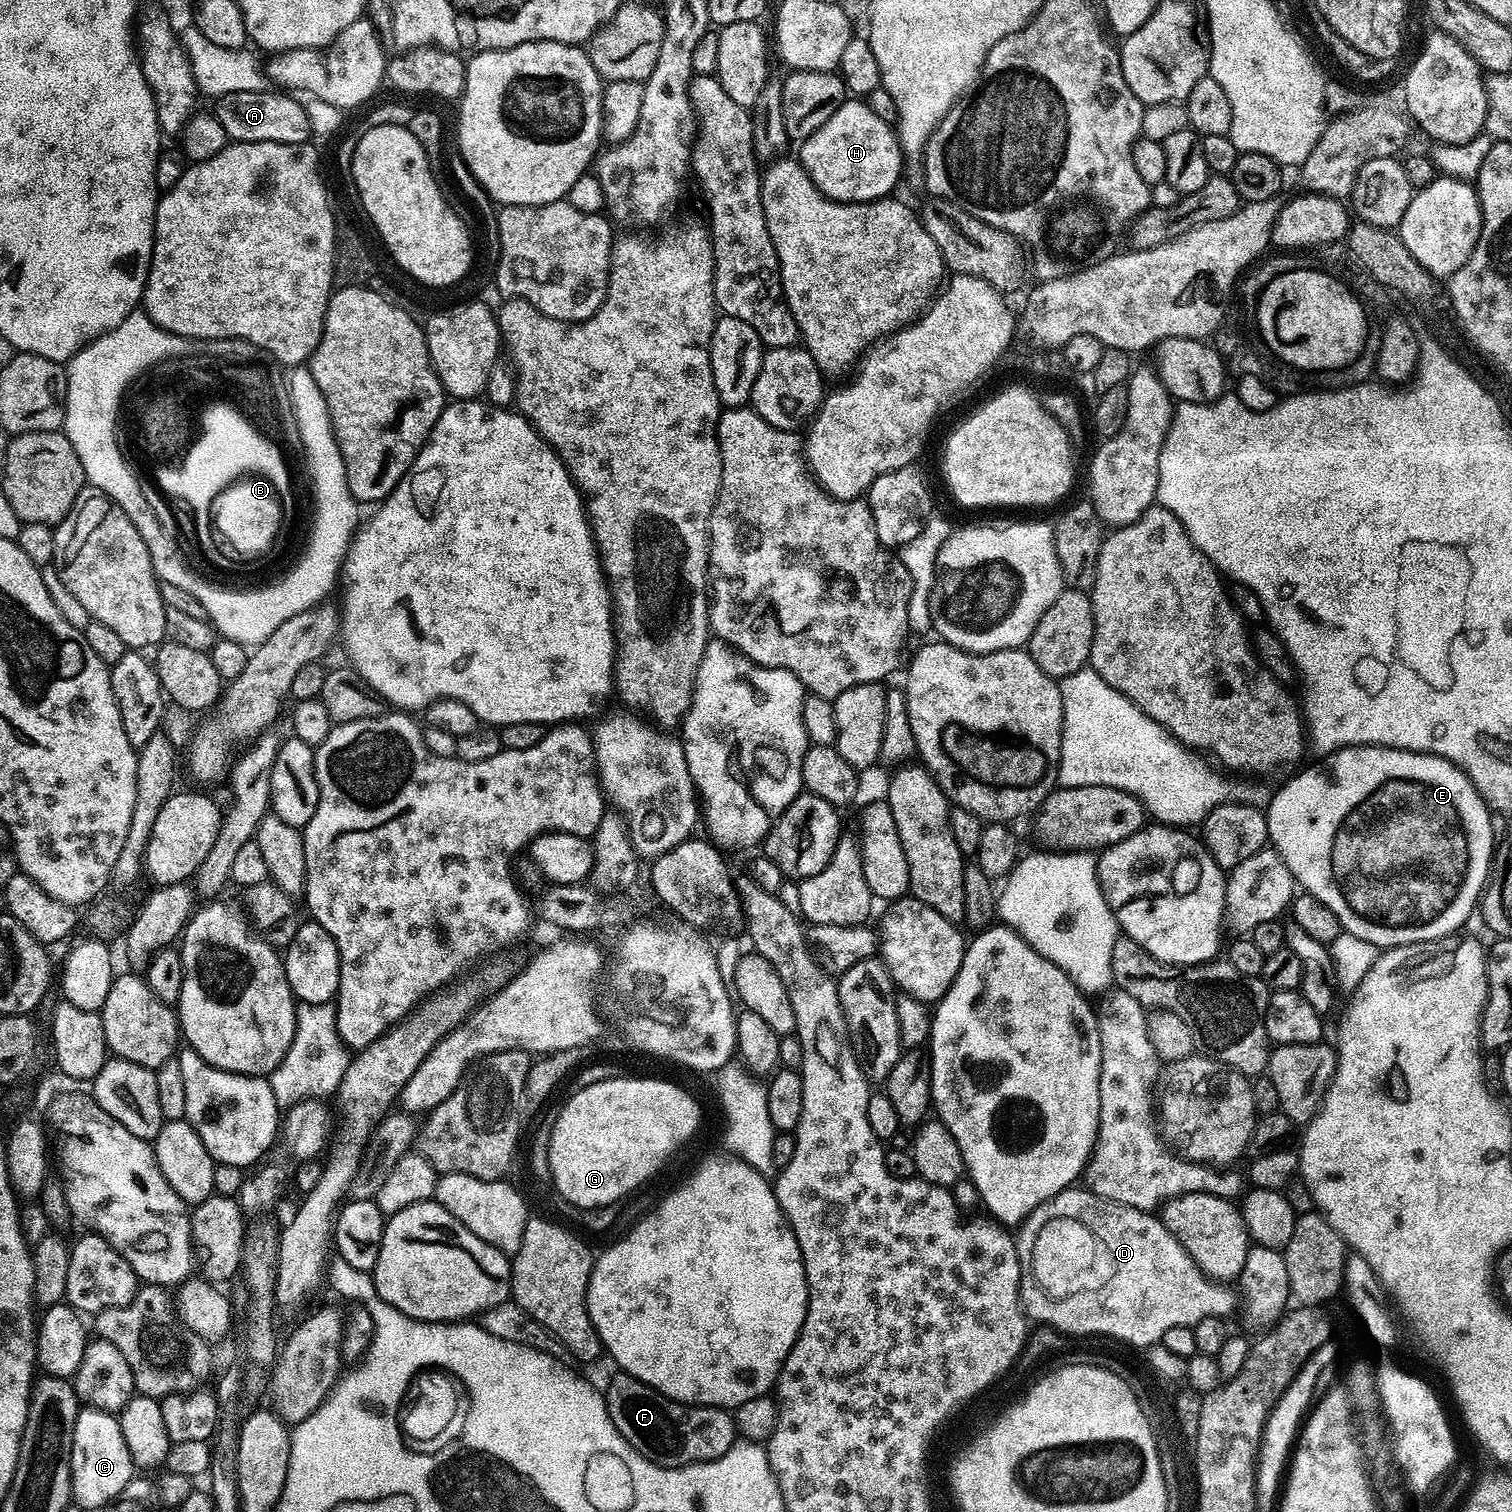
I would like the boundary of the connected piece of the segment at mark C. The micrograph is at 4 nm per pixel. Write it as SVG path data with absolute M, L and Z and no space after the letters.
M81 1407L76 1413L74 1434L72 1435L72 1500L81 1510L96 1508L102 1510L134 1478L134 1465L130 1458L130 1450L126 1450L126 1438L122 1438L120 1421L113 1413L103 1412L97 1408Z

